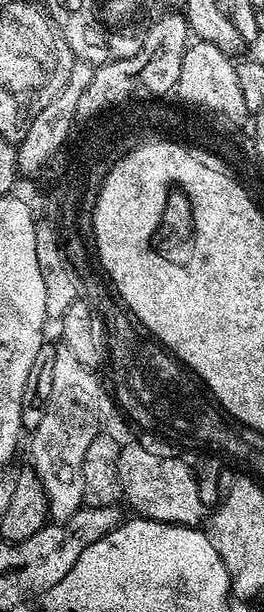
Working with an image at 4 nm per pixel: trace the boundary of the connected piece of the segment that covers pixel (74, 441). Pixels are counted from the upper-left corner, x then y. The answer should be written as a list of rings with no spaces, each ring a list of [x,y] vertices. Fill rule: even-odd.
[[[66,347],[58,348],[55,355],[55,379],[51,382],[51,399],[45,404],[43,423],[32,430],[33,442],[29,445],[31,468],[41,480],[45,488],[45,497],[49,500],[49,515],[54,522],[63,523],[75,515],[83,507],[83,455],[87,455],[87,447],[91,447],[91,439],[102,432],[101,425],[101,385],[97,382],[98,374],[88,369],[71,350]]]

